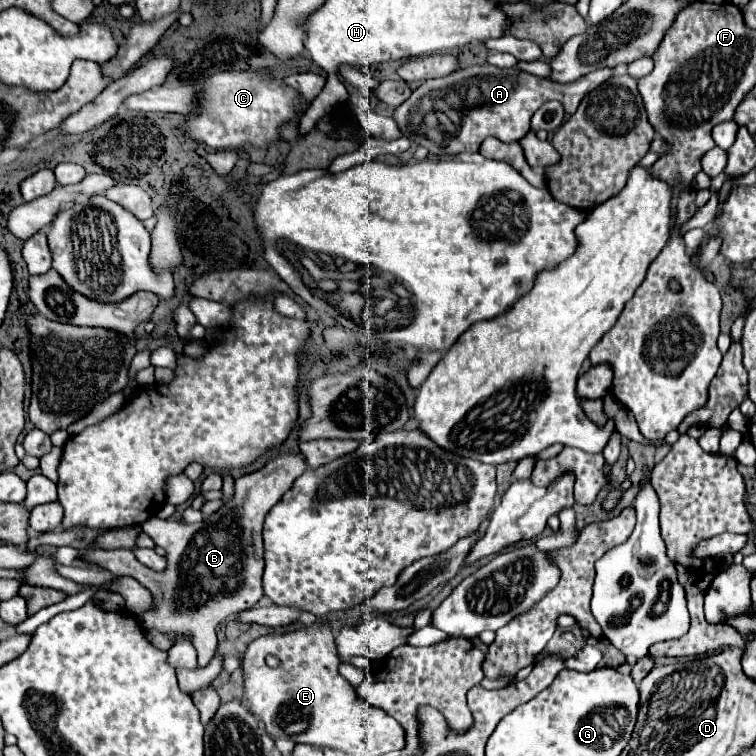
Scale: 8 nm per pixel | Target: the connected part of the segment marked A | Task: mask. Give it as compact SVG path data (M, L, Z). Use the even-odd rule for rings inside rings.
M492 64L456 68L448 76L426 80L412 96L396 108L394 120L402 134L418 146L426 146L430 154L448 156L466 150L478 152L484 138L494 136L502 142L516 142L530 130L532 114L542 102L558 100L566 114L574 114L580 100L596 86L604 84L614 70L594 70L574 82L560 84L550 78L538 78L518 68L498 68Z

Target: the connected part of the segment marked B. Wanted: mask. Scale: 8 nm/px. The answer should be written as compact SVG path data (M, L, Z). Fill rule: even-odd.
M282 454L268 462L262 470L252 472L248 476L242 476L234 482L234 498L226 502L218 512L214 512L208 522L198 522L198 524L186 524L186 522L176 522L176 520L162 520L162 518L148 518L144 522L144 532L156 542L156 546L162 546L168 556L158 556L154 550L148 548L112 549L90 548L84 552L84 560L96 566L102 566L110 570L114 576L132 576L136 578L142 586L146 586L156 602L156 608L150 612L144 612L140 616L142 624L156 624L156 626L214 626L214 650L218 646L216 640L216 626L224 622L228 616L244 612L252 608L262 596L262 570L264 570L264 546L262 546L262 526L268 510L284 496L284 492L292 486L292 482L306 470L306 462L302 456L294 454Z

